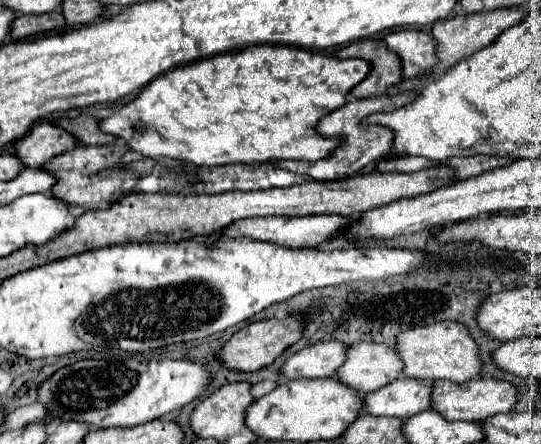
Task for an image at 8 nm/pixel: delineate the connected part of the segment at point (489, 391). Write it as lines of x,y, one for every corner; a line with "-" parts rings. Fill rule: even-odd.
475,378
467,384
455,384
455,382
439,380
439,382
435,382
435,388
433,388
433,408
437,412
441,412
447,420
479,422
479,420
485,420
489,416
513,410
517,402
519,402
517,388
511,382
505,382
505,380

